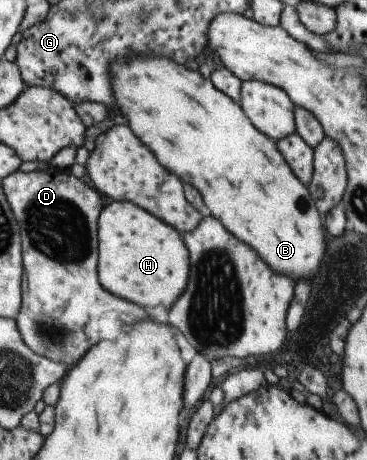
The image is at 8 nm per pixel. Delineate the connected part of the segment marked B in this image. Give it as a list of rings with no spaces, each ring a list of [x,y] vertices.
[[[136,58],[134,62],[116,62],[114,66],[111,63],[111,68],[112,92],[116,90],[118,108],[130,130],[148,146],[156,160],[182,182],[192,184],[210,214],[218,218],[234,238],[252,246],[272,272],[290,276],[294,282],[312,280],[326,248],[318,210],[312,198],[308,198],[306,186],[286,166],[276,144],[252,128],[238,103],[234,104],[228,96],[218,92],[197,70],[194,72],[194,66],[184,68],[164,58]]]

